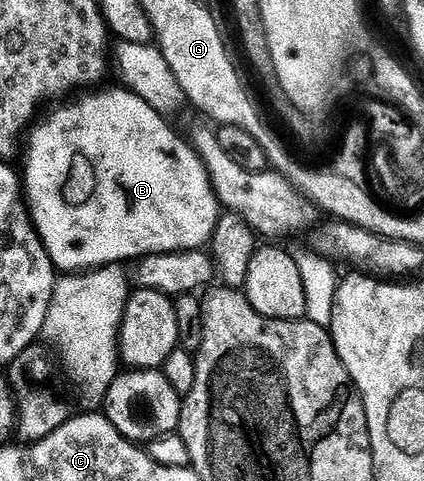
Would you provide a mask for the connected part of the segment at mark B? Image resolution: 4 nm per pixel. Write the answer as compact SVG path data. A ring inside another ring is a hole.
M127 88L121 90L107 90L104 94L97 94L77 106L59 111L48 122L43 123L31 136L31 151L27 154L27 178L25 174L25 201L31 211L31 221L35 224L35 231L39 233L51 262L59 272L77 272L112 264L127 264L130 258L142 260L150 254L173 254L183 251L200 250L208 245L213 232L219 223L221 207L219 198L211 186L211 176L199 151L190 141L187 142L179 134L171 131L166 117L152 108L141 96L132 93ZM91 158L91 174L95 183L91 186L91 195L87 198L87 161Z

